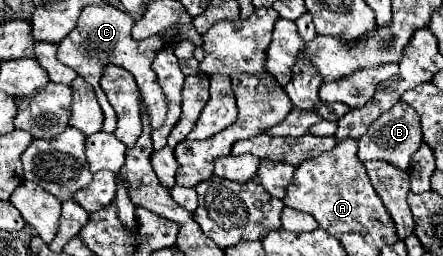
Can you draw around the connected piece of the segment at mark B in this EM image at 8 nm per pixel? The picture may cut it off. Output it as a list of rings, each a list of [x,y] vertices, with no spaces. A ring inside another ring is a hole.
[[[398,101],[388,113],[382,113],[368,127],[364,137],[358,141],[358,157],[362,161],[370,161],[370,159],[392,161],[392,165],[396,165],[398,169],[408,169],[410,157],[412,157],[412,153],[416,153],[420,143],[422,143],[422,129],[420,129],[418,113],[410,105]]]

